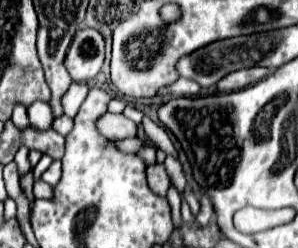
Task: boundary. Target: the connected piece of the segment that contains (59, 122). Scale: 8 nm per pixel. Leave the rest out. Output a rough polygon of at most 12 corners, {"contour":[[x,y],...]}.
{"contour":[[60,115],[54,119],[54,129],[60,135],[72,131],[72,117]]}

